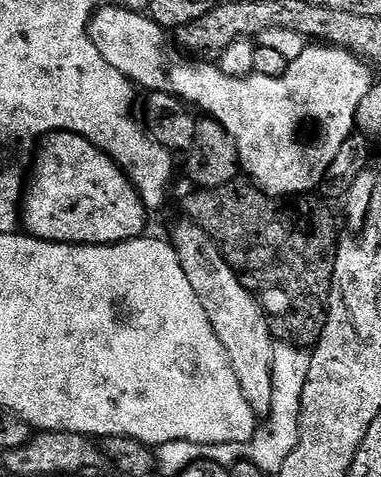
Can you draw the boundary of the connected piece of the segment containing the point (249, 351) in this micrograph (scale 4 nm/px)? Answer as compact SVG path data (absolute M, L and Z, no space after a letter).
M181 221L174 227L174 252L192 284L196 289L196 297L200 297L200 305L204 305L204 313L208 313L208 321L212 321L212 329L216 337L220 337L220 345L224 345L224 353L228 353L228 361L232 365L232 373L236 373L236 381L240 385L240 391L252 405L255 416L269 416L272 409L272 353L276 342L271 330L270 320L267 319L262 306L251 295L250 290L242 284L238 274L228 265L228 261L222 256L222 250L211 241L210 235L196 223Z

